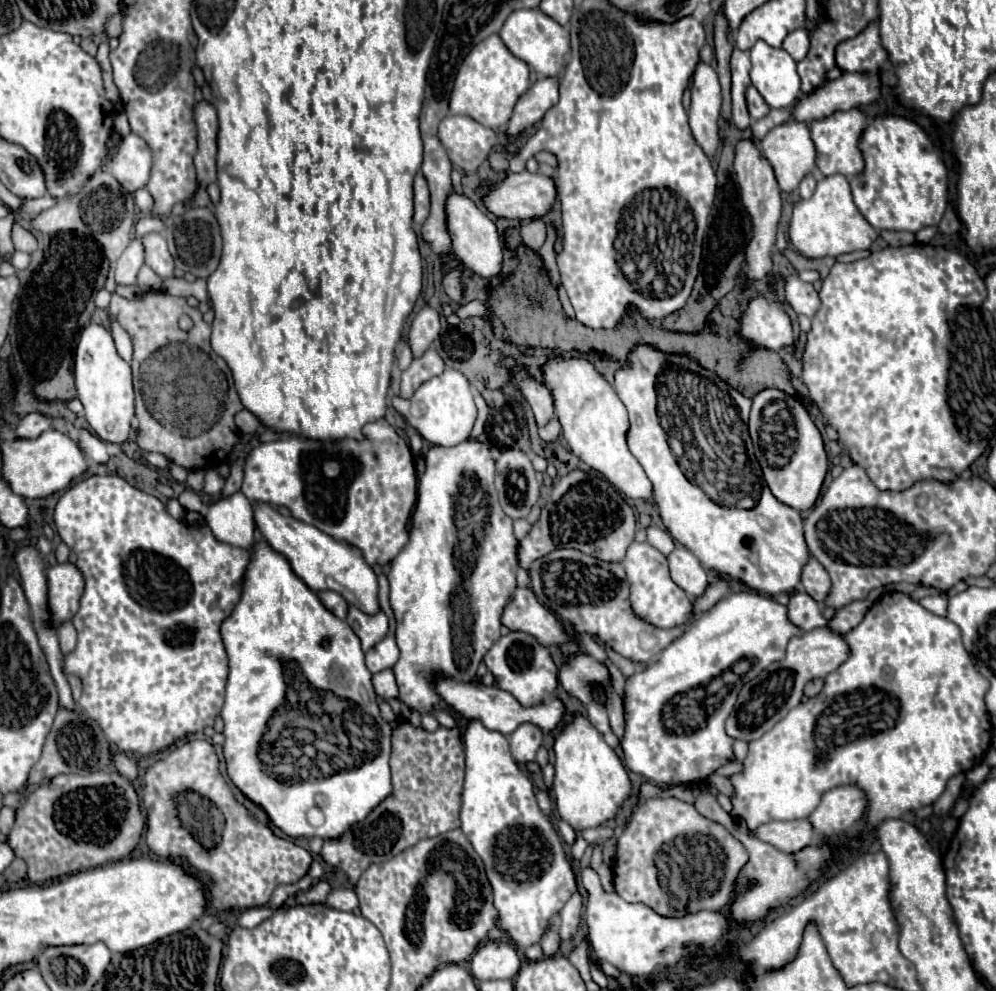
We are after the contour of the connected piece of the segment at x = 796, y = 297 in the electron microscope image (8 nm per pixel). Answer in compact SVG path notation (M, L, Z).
M792 275L786 279L784 293L786 293L786 301L794 307L796 313L806 315L806 317L816 315L816 311L820 307L820 299L818 299L818 293L812 283L800 281L796 275Z

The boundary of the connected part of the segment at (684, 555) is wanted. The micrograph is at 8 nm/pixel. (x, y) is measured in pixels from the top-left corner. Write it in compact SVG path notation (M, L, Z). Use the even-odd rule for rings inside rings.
M676 545L676 549L666 557L666 561L670 579L674 579L674 583L682 587L688 597L698 597L704 593L708 585L708 573L686 547Z

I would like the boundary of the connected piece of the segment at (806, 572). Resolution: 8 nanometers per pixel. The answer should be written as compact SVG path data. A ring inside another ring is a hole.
M810 557L806 561L806 565L802 567L802 579L800 579L800 583L802 583L802 589L808 595L812 595L818 603L824 601L824 597L828 595L830 585L832 585L830 577L826 575L826 569L814 557Z

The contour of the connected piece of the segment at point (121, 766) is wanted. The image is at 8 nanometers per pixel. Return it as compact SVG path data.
M114 753L112 763L114 763L116 771L118 771L122 777L126 777L126 779L130 779L130 781L134 781L134 779L138 777L138 767L136 767L136 763L130 761L130 757L126 757L124 753Z

